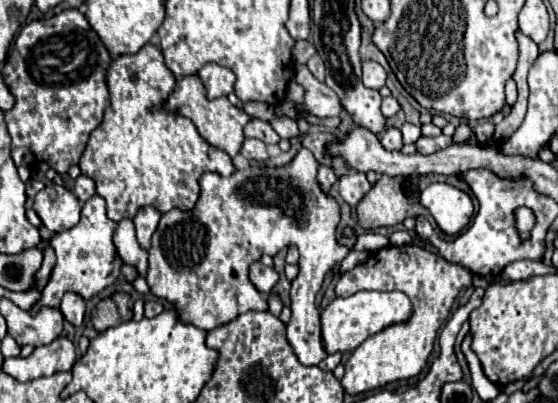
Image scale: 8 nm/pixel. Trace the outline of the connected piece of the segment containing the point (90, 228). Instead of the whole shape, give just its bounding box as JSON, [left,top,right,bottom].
[30,194,120,312]

